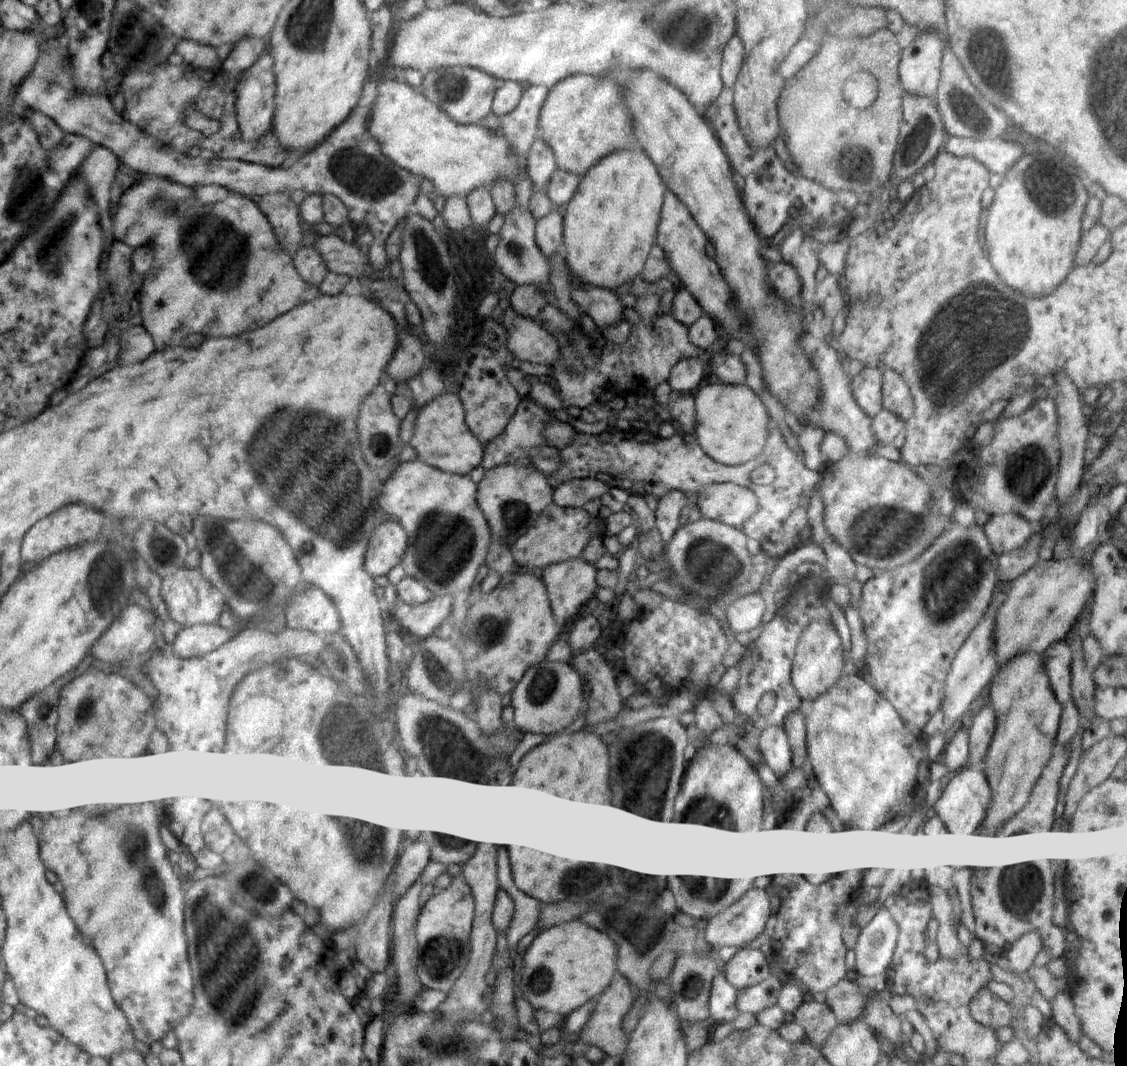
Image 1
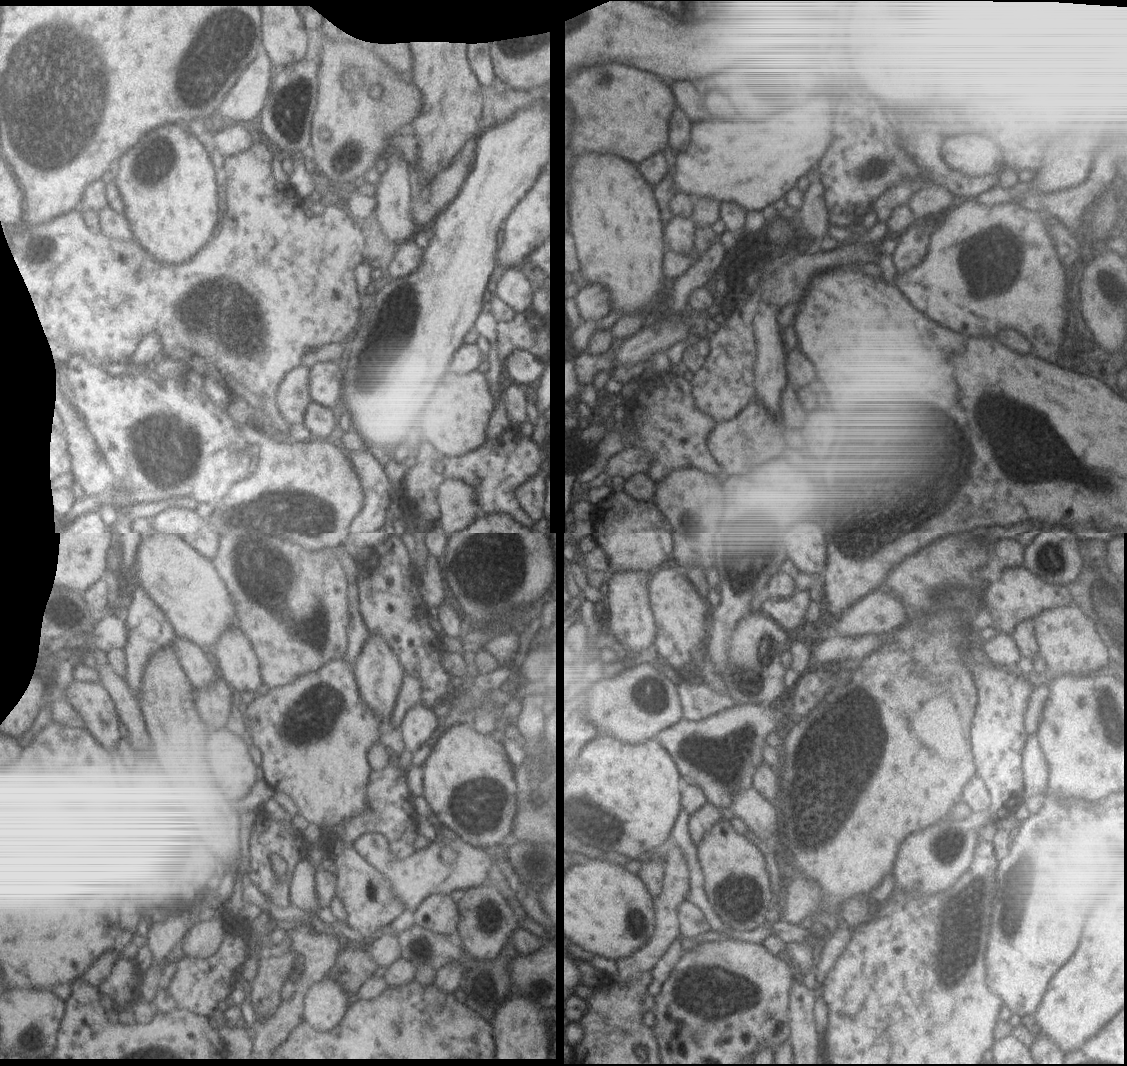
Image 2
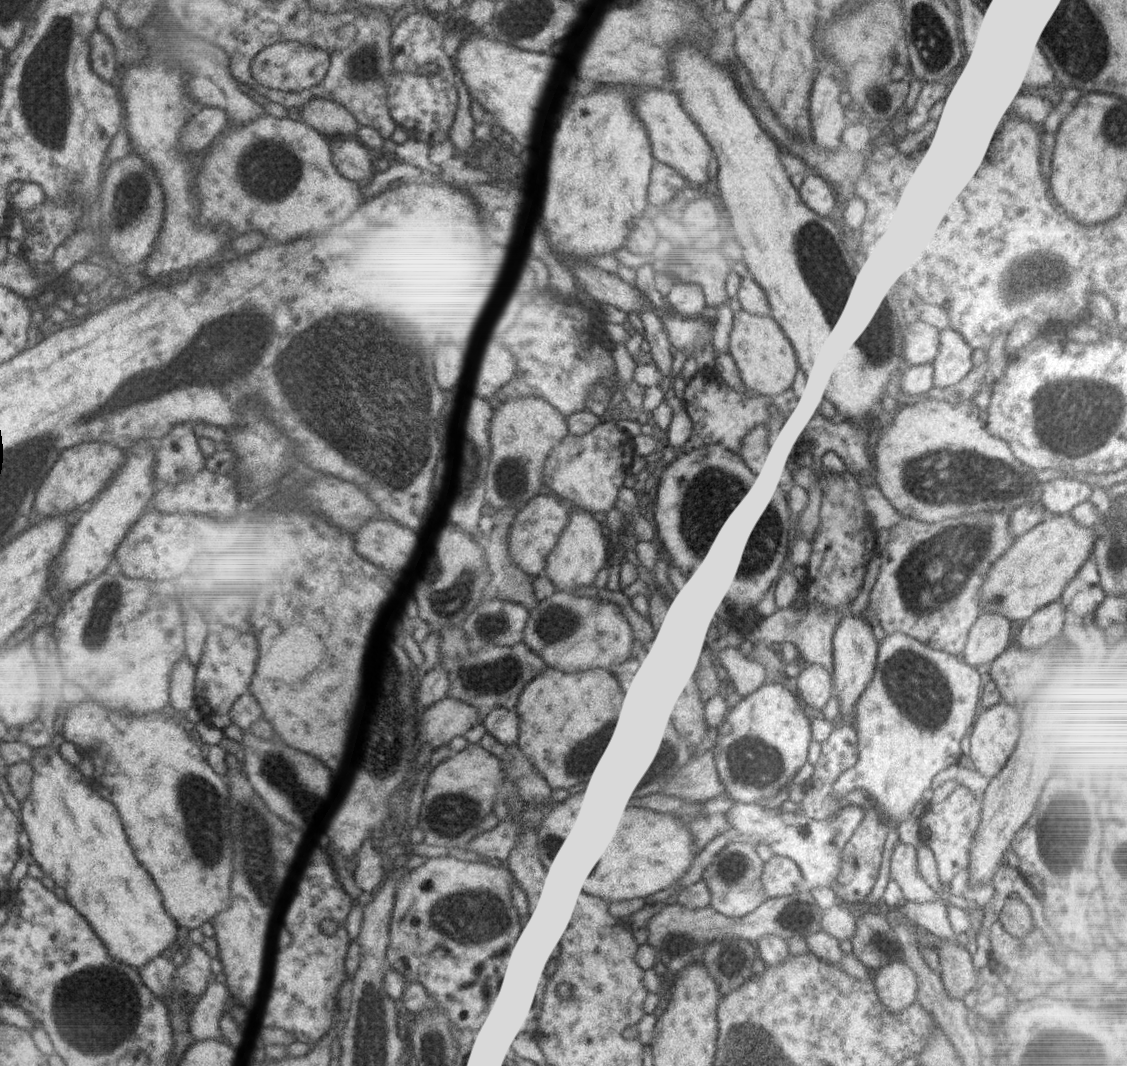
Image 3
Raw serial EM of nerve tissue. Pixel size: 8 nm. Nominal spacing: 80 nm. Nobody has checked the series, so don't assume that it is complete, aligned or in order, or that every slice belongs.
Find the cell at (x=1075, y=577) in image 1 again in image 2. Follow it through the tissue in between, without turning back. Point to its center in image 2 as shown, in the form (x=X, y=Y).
(x=194, y=599)

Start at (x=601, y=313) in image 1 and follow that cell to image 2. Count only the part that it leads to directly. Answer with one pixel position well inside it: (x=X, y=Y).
(x=593, y=303)

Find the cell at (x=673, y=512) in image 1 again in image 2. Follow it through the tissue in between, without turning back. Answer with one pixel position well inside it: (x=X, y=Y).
(x=531, y=496)

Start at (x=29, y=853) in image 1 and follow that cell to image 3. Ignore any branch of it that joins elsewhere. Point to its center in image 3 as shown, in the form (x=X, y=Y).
(x=77, y=841)

